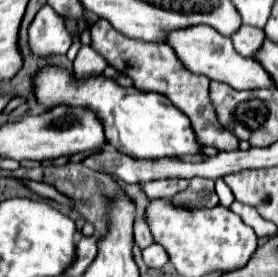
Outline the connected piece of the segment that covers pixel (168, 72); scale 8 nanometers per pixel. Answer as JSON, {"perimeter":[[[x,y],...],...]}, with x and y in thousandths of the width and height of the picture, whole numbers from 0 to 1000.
{"perimeter":[[[381,72],[338,79],[324,116],[331,116],[331,173],[345,188],[360,188],[403,245],[475,274],[482,310],[496,325],[568,332],[568,339],[604,347],[619,361],[619,375],[640,383],[640,397],[655,397],[683,426],[705,505],[727,527],[763,527],[777,542],[842,542],[842,534],[856,534],[856,498],[835,477],[806,469],[806,455],[791,455],[791,440],[777,426],[777,404],[763,397],[763,368],[748,354],[755,289],[662,253],[662,238],[647,231],[647,217],[633,209],[626,181],[604,159],[475,144],[475,137],[432,123],[424,108],[410,108]]]}

